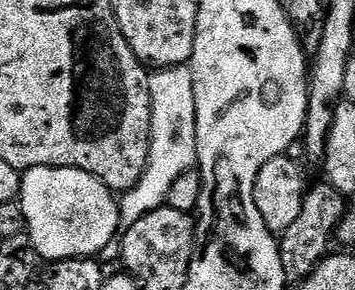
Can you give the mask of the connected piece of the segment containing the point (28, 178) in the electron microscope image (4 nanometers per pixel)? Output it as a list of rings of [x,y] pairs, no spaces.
[[[51,165],[32,167],[22,173],[22,216],[43,262],[94,257],[120,233],[120,205],[115,194],[98,177],[83,169],[57,169]]]

